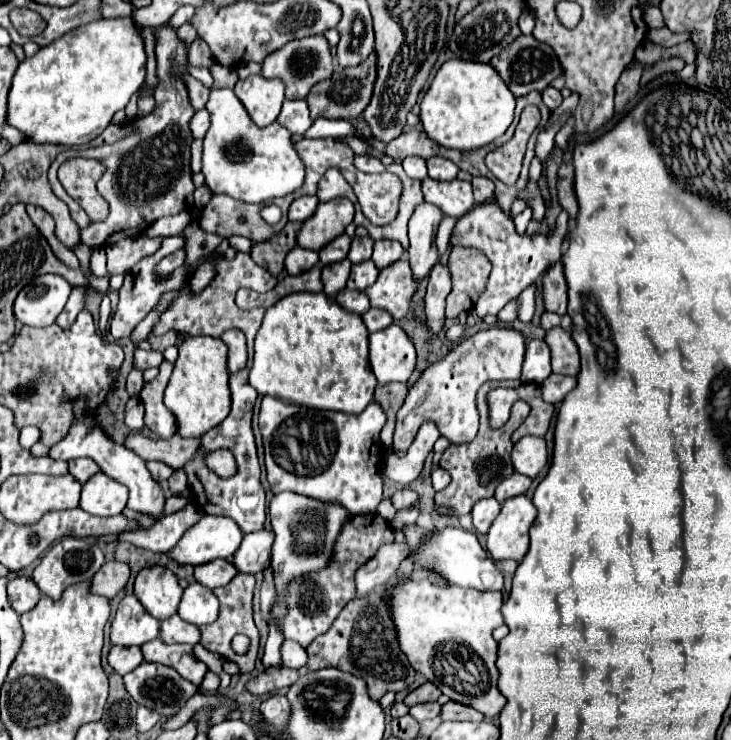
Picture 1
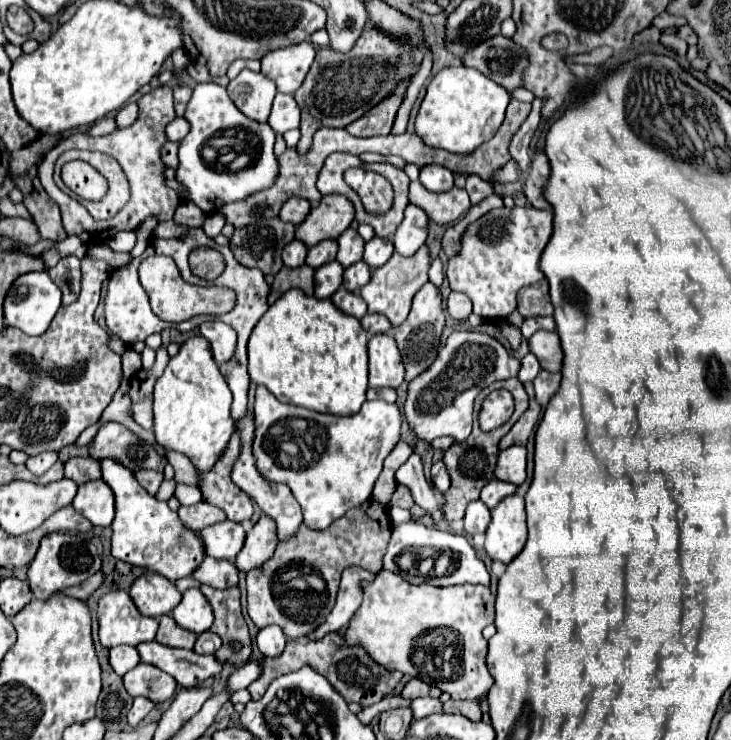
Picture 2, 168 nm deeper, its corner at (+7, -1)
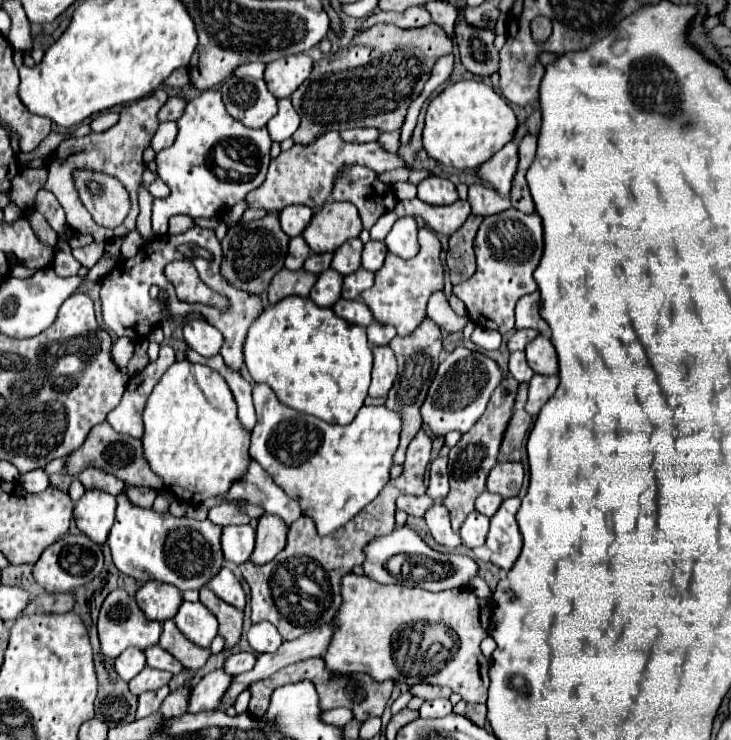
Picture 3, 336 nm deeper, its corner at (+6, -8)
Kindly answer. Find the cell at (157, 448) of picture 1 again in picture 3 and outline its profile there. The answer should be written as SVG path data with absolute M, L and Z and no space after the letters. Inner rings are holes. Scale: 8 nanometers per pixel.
M107 422L93 426L93 430L89 430L89 436L85 438L85 442L77 450L73 450L65 460L65 470L71 476L77 476L79 472L83 472L85 468L91 468L91 466L117 476L119 480L127 482L129 486L147 486L153 490L161 488L161 478L157 478L149 470L149 466L145 466L145 458L141 454L141 442L137 438L115 432Z

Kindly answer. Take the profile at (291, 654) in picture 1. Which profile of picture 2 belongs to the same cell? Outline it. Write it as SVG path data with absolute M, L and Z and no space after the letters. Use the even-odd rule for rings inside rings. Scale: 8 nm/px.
M268 625L268 627L260 629L256 643L264 657L278 657L278 655L282 655L282 651L286 647L286 635L280 631L280 627Z

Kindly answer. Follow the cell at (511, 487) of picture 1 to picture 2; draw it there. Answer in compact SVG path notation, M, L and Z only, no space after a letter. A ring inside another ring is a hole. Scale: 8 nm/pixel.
M492 479L480 493L482 503L486 503L488 509L494 509L504 497L516 493L516 485L508 483L508 481L500 481L500 479Z

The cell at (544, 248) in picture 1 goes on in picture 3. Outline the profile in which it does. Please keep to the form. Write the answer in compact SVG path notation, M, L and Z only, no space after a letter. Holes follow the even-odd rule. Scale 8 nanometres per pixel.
M505 210L483 218L477 238L477 272L463 284L453 286L453 294L467 306L467 314L473 324L485 330L497 330L507 334L515 324L515 304L521 296L537 290L533 272L543 254L543 226L537 214L521 214L519 210Z

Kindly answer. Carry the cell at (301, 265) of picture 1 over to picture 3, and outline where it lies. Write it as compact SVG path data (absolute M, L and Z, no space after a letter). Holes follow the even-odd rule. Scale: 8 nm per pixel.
M303 236L291 238L291 242L289 242L289 254L285 258L285 268L289 268L289 270L303 268L303 262L309 258L309 254L311 254L311 248L303 240Z

